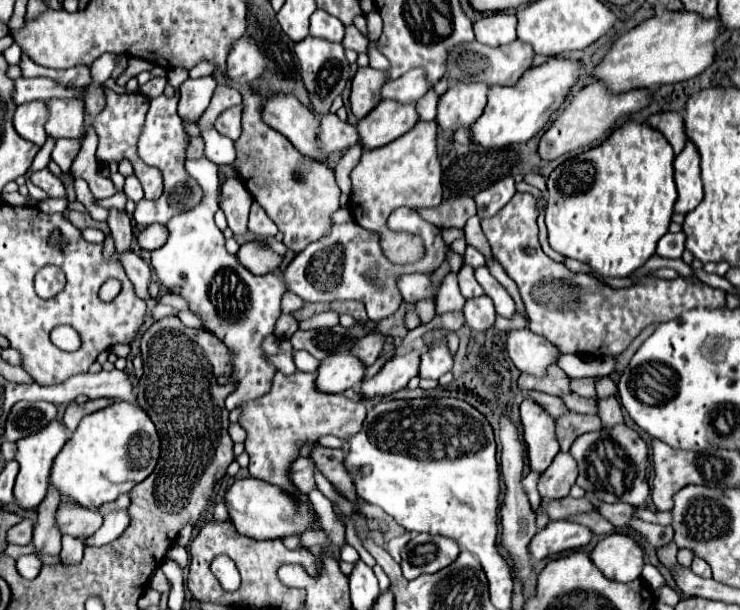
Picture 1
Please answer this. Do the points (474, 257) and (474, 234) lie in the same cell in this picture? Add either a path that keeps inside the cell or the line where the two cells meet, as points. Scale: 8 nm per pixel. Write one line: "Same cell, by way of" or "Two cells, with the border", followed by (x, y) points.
Two cells, with the border (468, 245), (472, 246), (473, 248), (476, 248), (477, 250), (479, 250), (479, 252), (482, 252), (487, 257)

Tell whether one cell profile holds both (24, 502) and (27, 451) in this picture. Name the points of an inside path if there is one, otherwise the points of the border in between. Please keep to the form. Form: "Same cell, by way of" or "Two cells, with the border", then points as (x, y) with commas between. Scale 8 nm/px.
Same cell, by way of (30, 477)

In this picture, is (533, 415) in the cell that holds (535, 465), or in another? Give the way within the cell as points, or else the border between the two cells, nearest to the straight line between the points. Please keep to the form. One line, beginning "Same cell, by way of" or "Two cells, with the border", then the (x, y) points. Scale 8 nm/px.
Same cell, by way of (536, 440)

